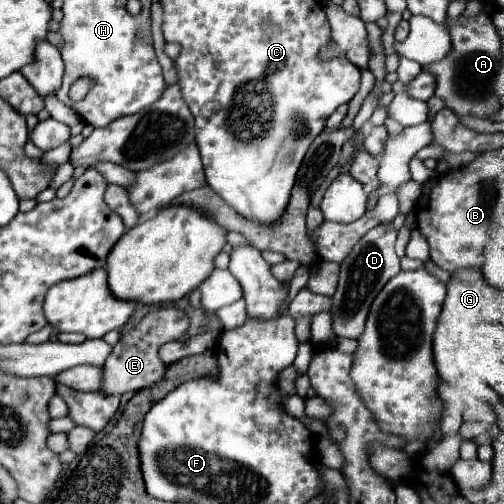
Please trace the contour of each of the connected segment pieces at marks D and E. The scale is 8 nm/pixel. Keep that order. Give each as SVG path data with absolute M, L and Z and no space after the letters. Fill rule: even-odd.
M385 222L369 230L351 250L351 254L343 260L341 264L341 276L339 276L339 286L337 292L333 294L333 330L337 336L345 338L359 338L365 328L367 312L379 290L385 286L389 278L399 274L399 256L395 254L395 240L397 240L397 230L393 222Z
M169 306L145 314L141 322L131 332L121 336L121 340L113 346L113 352L105 362L105 380L101 390L107 394L125 394L159 384L167 374L167 364L159 358L159 348L167 342L181 340L187 334L187 328L189 328L189 316L181 308Z

